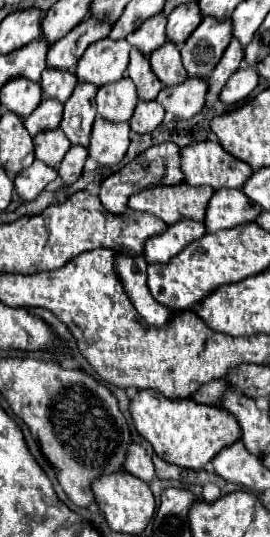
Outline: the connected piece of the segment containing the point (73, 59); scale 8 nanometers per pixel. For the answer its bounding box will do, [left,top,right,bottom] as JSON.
[47,17,111,71]

